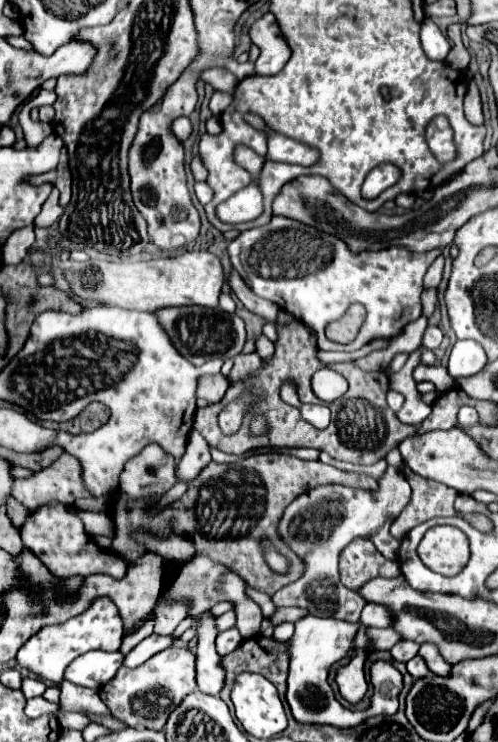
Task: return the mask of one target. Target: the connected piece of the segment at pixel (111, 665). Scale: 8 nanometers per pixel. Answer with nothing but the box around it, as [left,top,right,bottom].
[66,651,124,689]

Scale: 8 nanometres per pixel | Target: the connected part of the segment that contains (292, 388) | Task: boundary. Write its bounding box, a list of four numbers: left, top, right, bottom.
[280,382,302,407]

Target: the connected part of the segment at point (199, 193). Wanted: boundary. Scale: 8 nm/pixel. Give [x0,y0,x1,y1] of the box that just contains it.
[196,183,214,205]

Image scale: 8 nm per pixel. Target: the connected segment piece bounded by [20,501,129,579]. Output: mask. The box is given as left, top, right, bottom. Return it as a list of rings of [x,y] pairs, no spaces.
[[[48,501],[34,509],[24,525],[20,527],[24,545],[50,569],[56,577],[70,577],[70,575],[92,575],[92,573],[104,573],[116,579],[126,575],[129,563],[122,557],[114,555],[110,549],[102,549],[94,543],[92,537],[84,531],[84,523],[78,515],[72,515],[64,503],[60,501]]]

